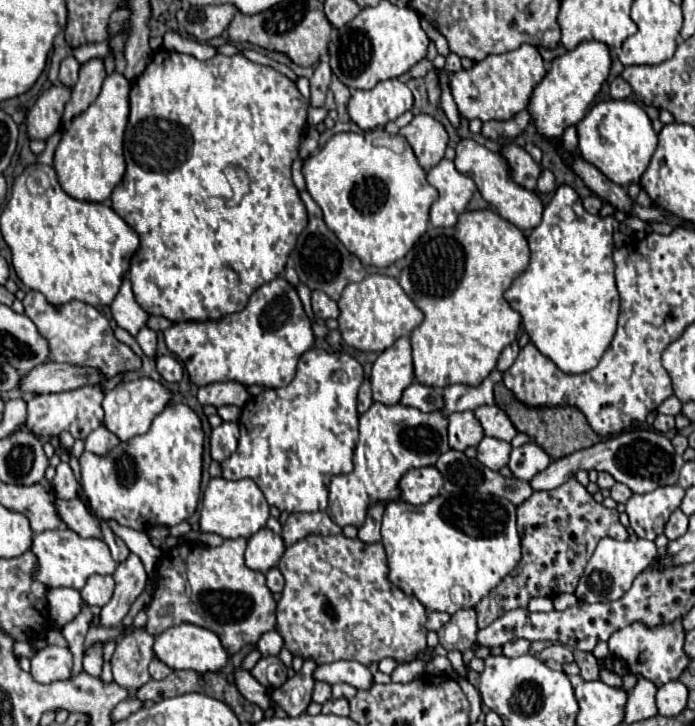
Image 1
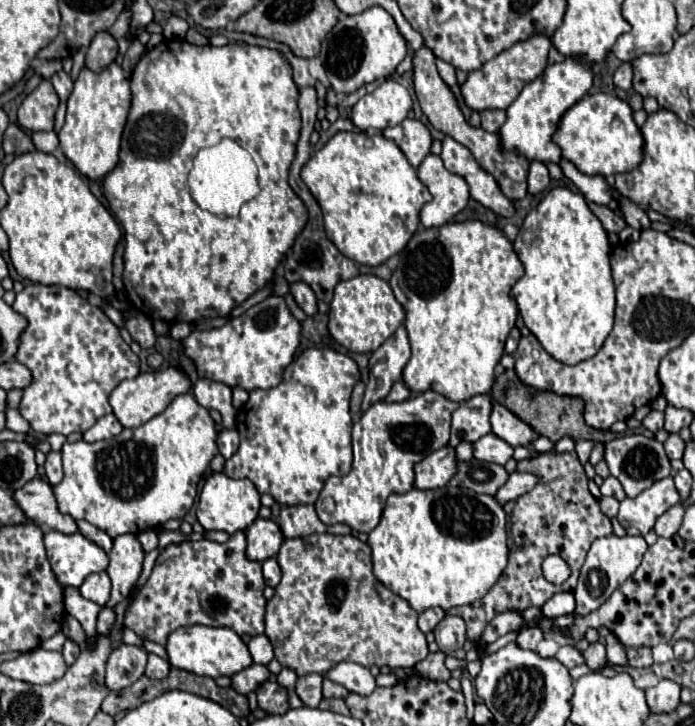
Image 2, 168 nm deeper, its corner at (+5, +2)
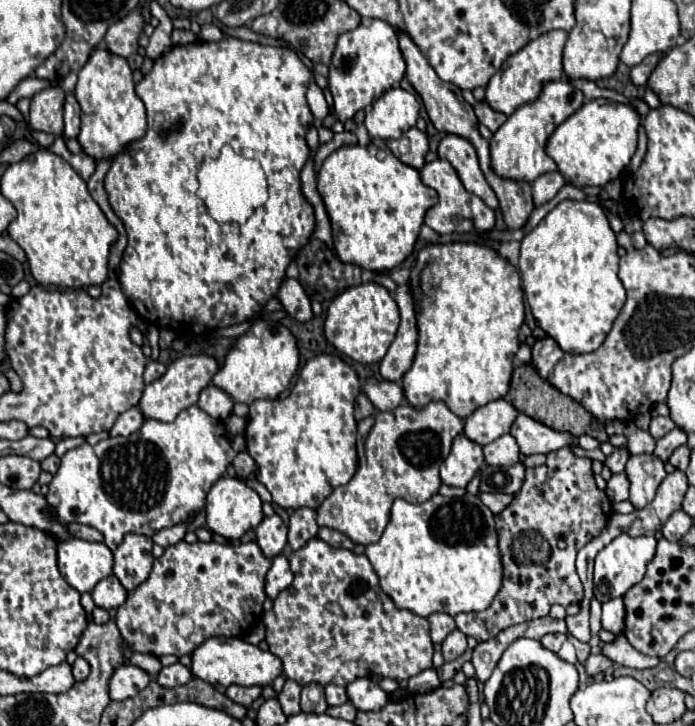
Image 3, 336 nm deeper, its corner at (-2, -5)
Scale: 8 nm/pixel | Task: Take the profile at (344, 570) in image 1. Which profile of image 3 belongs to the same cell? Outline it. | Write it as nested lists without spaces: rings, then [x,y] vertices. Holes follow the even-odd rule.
[[[316,537],[298,551],[288,551],[286,557],[290,567],[294,567],[294,581],[274,599],[274,607],[262,615],[262,621],[266,625],[270,653],[282,661],[288,679],[300,685],[334,683],[346,687],[352,679],[372,675],[404,681],[432,667],[428,621],[394,605],[394,601],[380,589],[378,577],[366,555],[356,555],[350,549],[334,549]]]

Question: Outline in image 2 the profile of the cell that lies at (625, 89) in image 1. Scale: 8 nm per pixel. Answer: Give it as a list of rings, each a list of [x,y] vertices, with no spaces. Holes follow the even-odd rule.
[[[623,62],[617,68],[613,80],[615,80],[615,86],[619,86],[623,90],[629,90],[631,88],[631,80],[633,80],[633,64],[631,62]]]

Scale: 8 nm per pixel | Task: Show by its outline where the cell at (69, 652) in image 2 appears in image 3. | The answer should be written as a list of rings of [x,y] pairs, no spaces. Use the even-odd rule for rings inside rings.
[[[78,657],[78,659],[74,661],[72,669],[74,669],[74,679],[76,679],[76,681],[86,679],[86,677],[88,677],[88,673],[90,673],[90,665],[88,665],[82,657]]]

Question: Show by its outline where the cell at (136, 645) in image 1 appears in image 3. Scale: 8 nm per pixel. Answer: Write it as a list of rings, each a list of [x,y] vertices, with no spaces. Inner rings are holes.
[[[124,663],[114,671],[114,675],[110,679],[110,699],[124,701],[128,697],[134,697],[148,683],[150,683],[150,675],[144,669]]]

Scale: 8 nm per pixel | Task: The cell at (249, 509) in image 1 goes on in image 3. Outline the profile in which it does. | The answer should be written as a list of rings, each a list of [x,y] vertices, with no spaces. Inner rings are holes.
[[[220,477],[206,495],[206,523],[210,531],[226,537],[226,539],[240,539],[248,529],[256,529],[258,523],[264,519],[262,501],[254,489],[250,489],[244,481],[232,477]]]

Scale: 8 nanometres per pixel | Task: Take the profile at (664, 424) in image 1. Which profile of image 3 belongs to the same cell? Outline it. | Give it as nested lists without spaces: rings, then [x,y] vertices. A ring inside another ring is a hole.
[[[654,417],[650,423],[650,433],[654,439],[664,437],[668,431],[672,431],[676,427],[676,423],[670,417]]]

